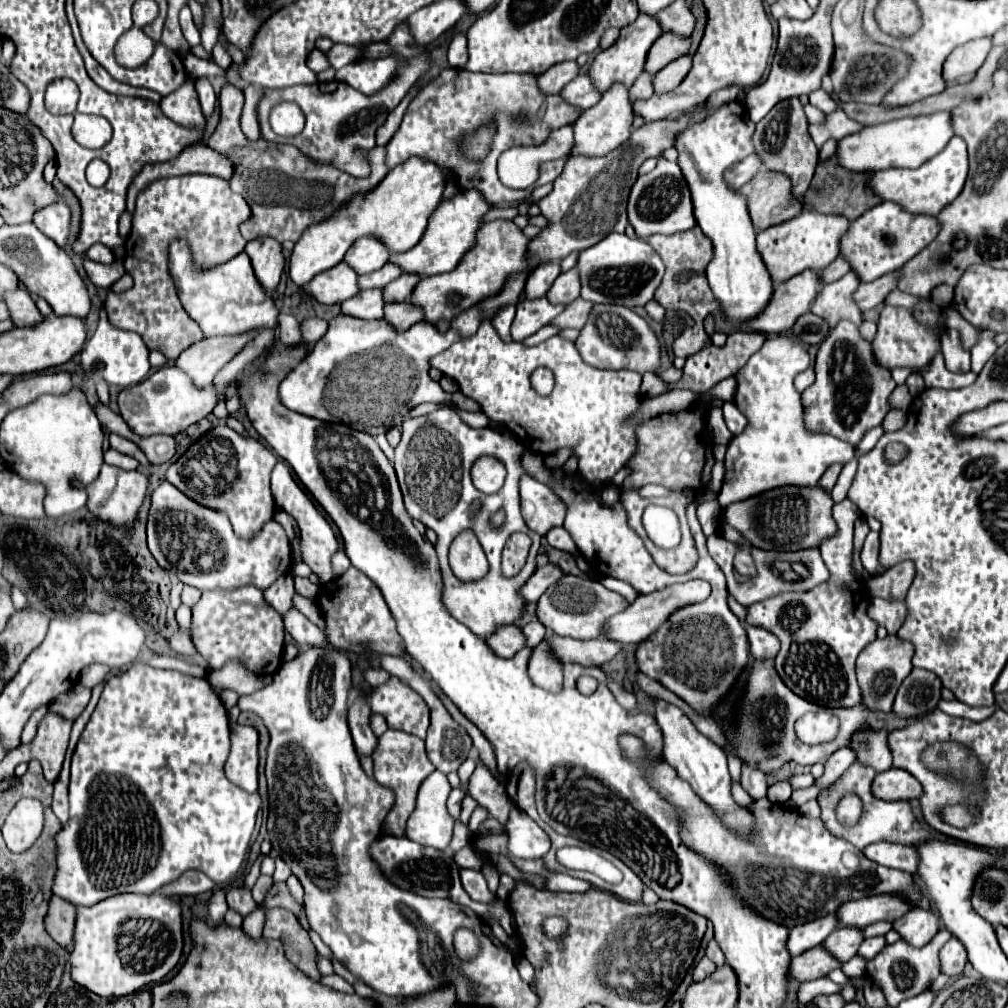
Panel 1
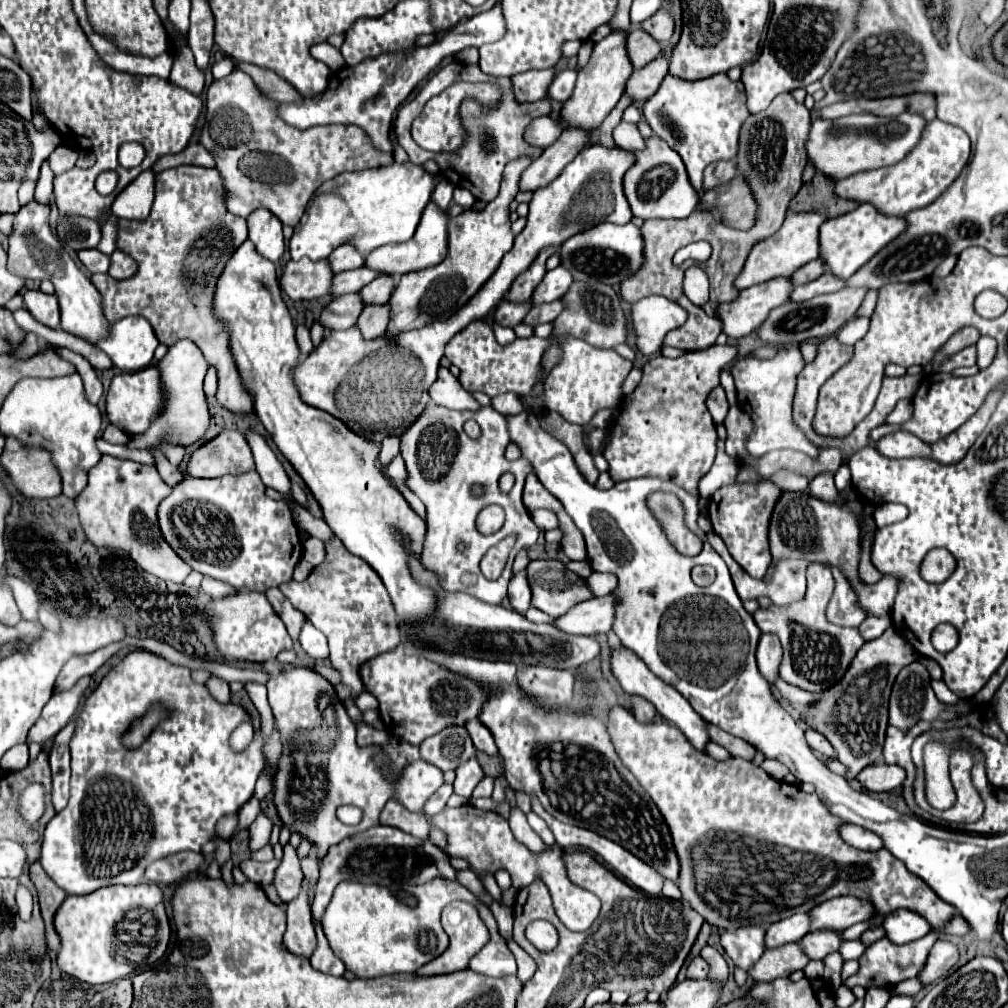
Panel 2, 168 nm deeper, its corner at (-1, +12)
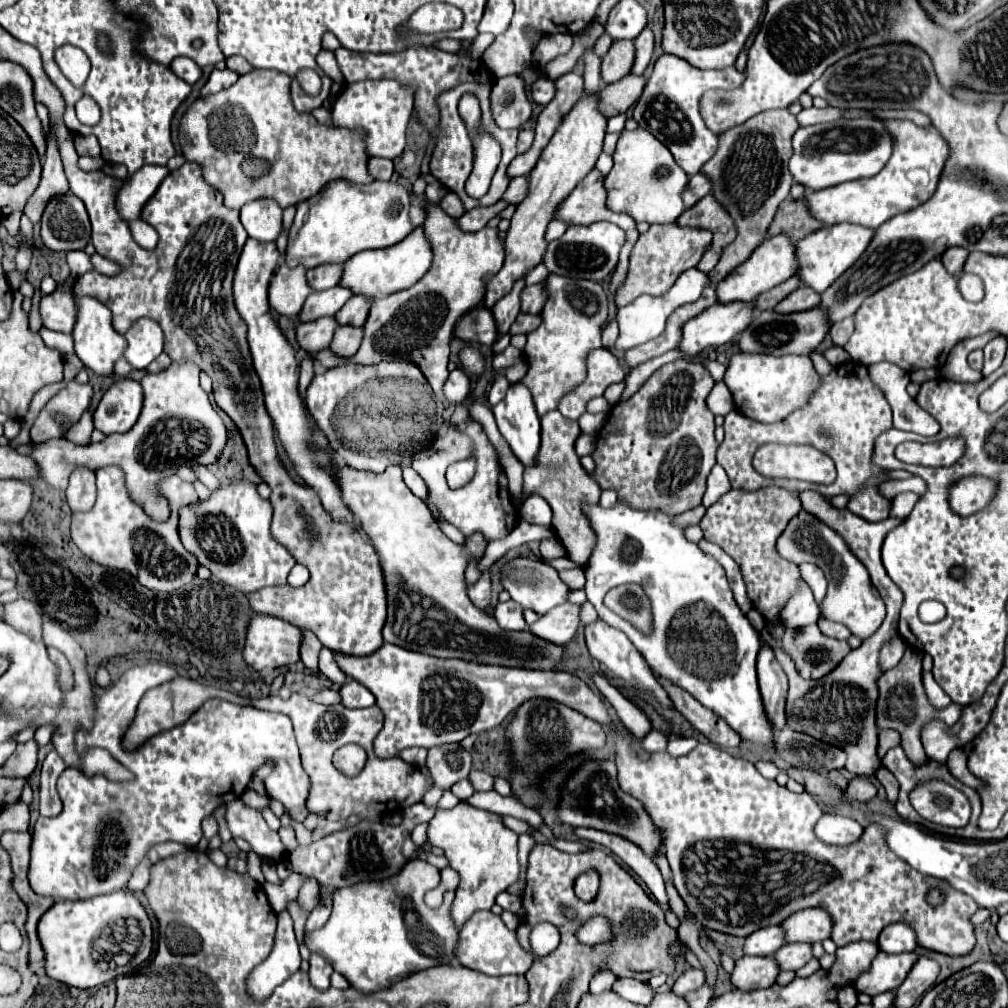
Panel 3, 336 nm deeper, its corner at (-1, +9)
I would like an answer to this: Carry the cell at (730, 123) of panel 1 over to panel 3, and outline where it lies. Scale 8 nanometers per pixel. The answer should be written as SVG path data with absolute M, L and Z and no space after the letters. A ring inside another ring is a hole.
M663 52L657 58L653 72L647 78L647 86L643 88L643 94L633 108L633 120L651 132L657 140L661 140L671 150L677 164L687 172L687 176L693 176L715 154L719 140L719 134L711 132L699 114L701 94L709 88L731 90L741 86L743 80L745 74L737 72L735 66L727 66L727 70L699 70L683 62L683 58L675 58Z

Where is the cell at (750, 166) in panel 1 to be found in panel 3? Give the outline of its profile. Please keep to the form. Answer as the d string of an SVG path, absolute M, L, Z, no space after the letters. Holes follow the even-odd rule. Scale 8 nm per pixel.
M695 174L689 178L685 190L683 190L683 202L685 208L691 208L695 202L699 202L703 196L707 196L711 190L711 182L709 178L705 178L703 174Z

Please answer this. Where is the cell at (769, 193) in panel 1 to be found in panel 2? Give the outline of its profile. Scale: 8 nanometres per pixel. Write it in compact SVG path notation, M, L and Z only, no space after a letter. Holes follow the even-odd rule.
M743 175L707 191L703 201L711 205L721 221L735 229L751 229L757 219L757 203L755 195L751 195L751 187Z

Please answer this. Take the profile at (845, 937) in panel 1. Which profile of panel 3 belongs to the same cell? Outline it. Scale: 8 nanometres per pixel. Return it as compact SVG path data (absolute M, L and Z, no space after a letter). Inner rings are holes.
M785 944L773 954L773 958L779 960L779 970L797 970L805 966L813 954L809 944Z

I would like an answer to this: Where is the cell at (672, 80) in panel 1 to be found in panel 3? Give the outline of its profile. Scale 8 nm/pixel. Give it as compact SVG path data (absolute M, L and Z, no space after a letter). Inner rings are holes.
M629 74L619 82L603 86L603 114L609 114L611 118L627 112L627 108L631 108L639 100L645 80L645 76Z

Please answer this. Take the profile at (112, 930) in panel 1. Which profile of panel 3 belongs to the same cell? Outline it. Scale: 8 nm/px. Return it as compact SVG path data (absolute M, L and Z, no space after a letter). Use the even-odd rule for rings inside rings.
M127 890L77 902L59 900L43 914L37 930L45 950L45 974L75 988L95 988L119 976L129 976L151 956L149 916Z

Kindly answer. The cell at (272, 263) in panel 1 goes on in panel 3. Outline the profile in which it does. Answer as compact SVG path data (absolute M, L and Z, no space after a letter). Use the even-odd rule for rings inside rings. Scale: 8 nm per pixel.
M257 198L241 208L241 222L251 238L275 242L281 232L281 206L271 198Z

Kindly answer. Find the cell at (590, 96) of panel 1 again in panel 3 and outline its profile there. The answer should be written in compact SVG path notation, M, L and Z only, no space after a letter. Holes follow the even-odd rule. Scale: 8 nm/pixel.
M539 78L531 84L531 100L539 106L547 106L555 96L555 84L549 78Z

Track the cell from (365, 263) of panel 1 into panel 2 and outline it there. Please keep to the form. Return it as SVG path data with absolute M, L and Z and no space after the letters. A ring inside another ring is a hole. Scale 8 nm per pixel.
M349 243L339 245L331 255L329 255L331 267L335 269L335 273L347 271L347 269L357 269L363 267L363 255Z

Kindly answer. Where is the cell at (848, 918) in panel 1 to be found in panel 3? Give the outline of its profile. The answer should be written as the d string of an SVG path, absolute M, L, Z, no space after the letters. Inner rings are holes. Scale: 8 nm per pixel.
M807 908L791 914L791 918L781 922L787 930L787 942L823 942L831 936L831 916L825 910Z

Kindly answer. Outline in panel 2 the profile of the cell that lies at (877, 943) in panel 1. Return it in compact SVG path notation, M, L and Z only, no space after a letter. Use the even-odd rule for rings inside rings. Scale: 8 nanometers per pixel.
M855 939L855 941L843 941L839 947L839 953L843 955L845 961L849 961L849 959L859 959L865 953L865 949L867 947L863 945L863 941Z

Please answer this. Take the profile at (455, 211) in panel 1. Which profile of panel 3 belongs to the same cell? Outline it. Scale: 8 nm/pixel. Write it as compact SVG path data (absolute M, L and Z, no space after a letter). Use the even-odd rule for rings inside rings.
M415 228L403 242L381 248L381 250L365 250L355 254L343 264L343 282L339 286L347 286L351 294L359 294L373 302L379 296L389 296L399 290L413 286L431 266L431 246L425 240L423 228Z

